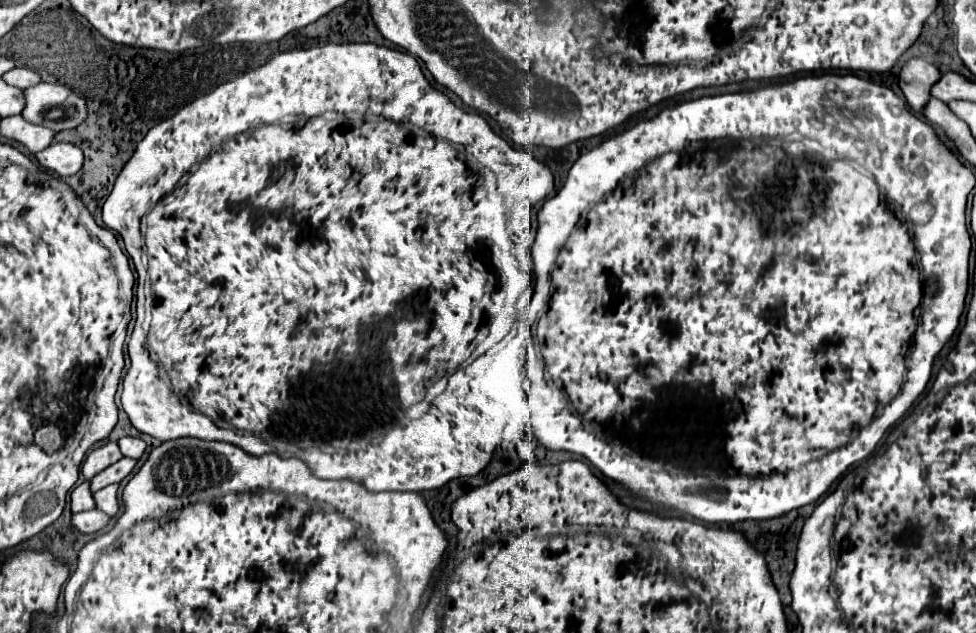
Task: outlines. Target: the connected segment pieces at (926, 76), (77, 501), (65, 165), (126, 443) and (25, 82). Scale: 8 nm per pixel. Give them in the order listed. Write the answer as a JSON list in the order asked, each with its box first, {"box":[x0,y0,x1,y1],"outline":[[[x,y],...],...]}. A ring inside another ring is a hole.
[{"box":[900,58,940,114],"outline":[[[912,58],[900,72],[900,88],[910,104],[910,108],[922,114],[924,104],[932,98],[930,90],[936,80],[940,80],[940,70],[936,64],[922,58]]]},{"box":[72,482,96,512],"outline":[[[82,482],[74,492],[72,492],[72,512],[84,512],[92,510],[96,506],[94,496],[90,492],[90,482]]]},{"box":[36,142,84,178],"outline":[[[54,142],[46,150],[38,152],[36,158],[44,168],[54,170],[62,178],[74,176],[84,164],[82,150],[74,144],[68,144],[68,142]]]},{"box":[118,436,146,460],"outline":[[[130,436],[120,438],[120,440],[118,440],[118,446],[120,446],[120,450],[122,450],[124,456],[136,458],[136,460],[138,460],[138,458],[144,454],[144,450],[146,450],[146,442],[144,442],[142,438],[130,438]]]},{"box":[2,68,42,90],"outline":[[[14,68],[14,70],[6,72],[6,74],[2,76],[2,80],[4,80],[6,84],[16,86],[16,88],[22,88],[22,90],[26,90],[26,88],[36,86],[36,84],[42,82],[42,78],[40,78],[34,70],[30,70],[30,68]]]}]

